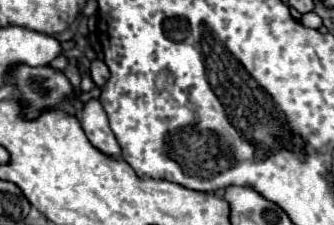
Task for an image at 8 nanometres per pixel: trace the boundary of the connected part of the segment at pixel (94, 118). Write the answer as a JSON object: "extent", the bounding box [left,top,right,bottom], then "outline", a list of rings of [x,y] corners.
{"extent":[78,98,120,158],"outline":[[[92,98],[92,102],[88,102],[88,106],[84,106],[84,110],[80,112],[78,118],[80,118],[82,128],[88,136],[88,140],[92,142],[92,146],[96,146],[100,152],[104,152],[108,156],[120,158],[120,146],[108,126],[108,116],[98,100]]]}

